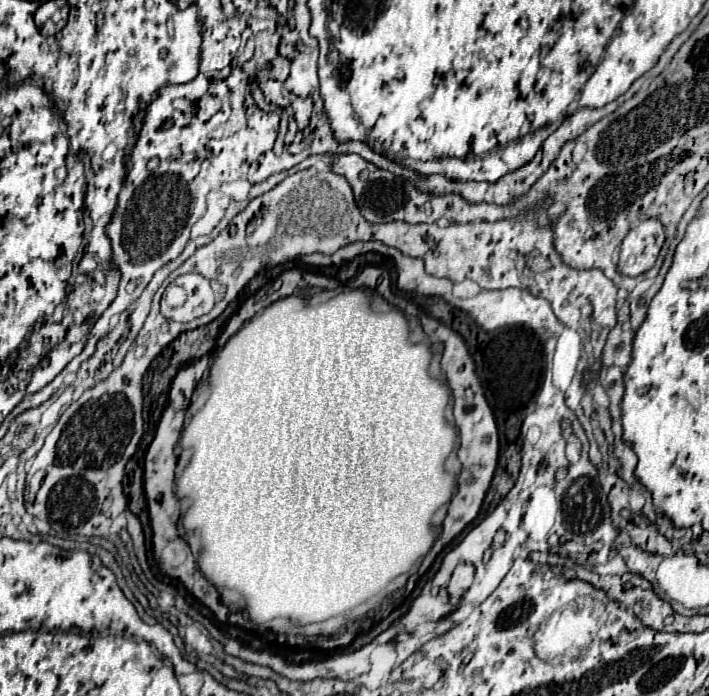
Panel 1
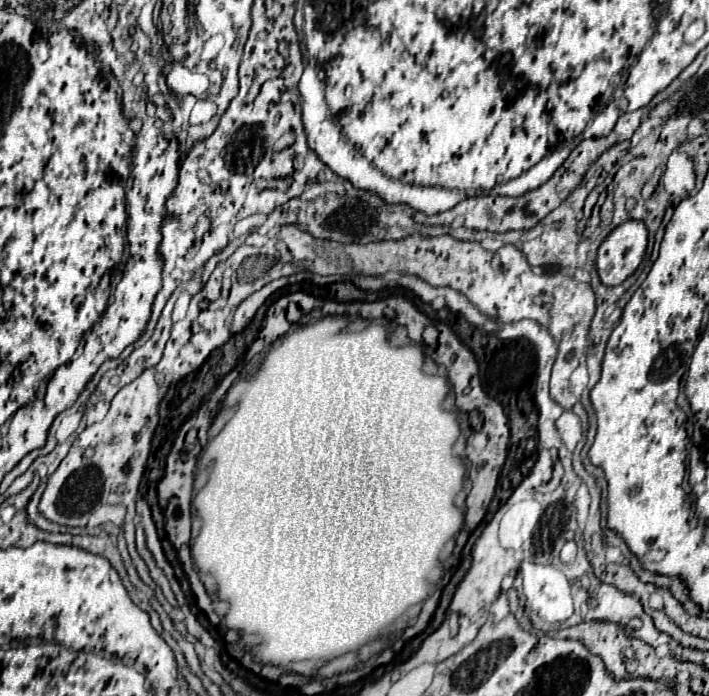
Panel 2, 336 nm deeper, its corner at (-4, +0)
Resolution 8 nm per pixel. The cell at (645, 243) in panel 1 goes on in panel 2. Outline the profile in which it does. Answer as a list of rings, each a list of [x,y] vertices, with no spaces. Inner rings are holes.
[[[629,219],[609,233],[595,257],[595,267],[603,285],[621,285],[643,261],[647,249],[647,227]]]

